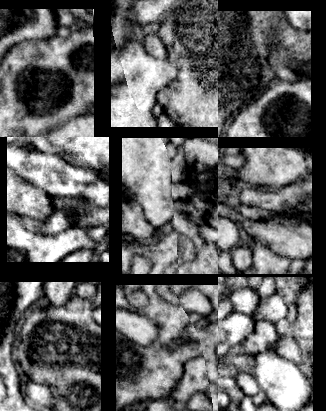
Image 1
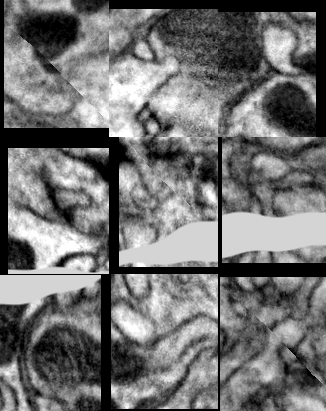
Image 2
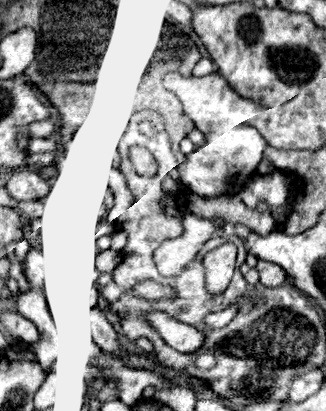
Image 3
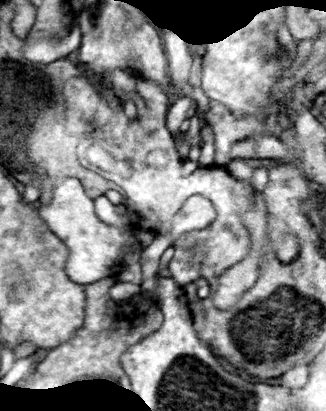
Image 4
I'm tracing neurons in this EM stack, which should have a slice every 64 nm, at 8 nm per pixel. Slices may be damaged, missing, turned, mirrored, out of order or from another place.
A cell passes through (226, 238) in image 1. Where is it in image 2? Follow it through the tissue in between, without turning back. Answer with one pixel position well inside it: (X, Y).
(229, 192)

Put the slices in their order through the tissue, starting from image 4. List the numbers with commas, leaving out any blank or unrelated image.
4, 3, 2, 1

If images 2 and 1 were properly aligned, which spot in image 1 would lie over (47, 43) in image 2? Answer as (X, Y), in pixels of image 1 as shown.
(44, 101)

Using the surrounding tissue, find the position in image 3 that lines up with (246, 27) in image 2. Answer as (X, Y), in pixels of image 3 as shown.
(50, 32)

